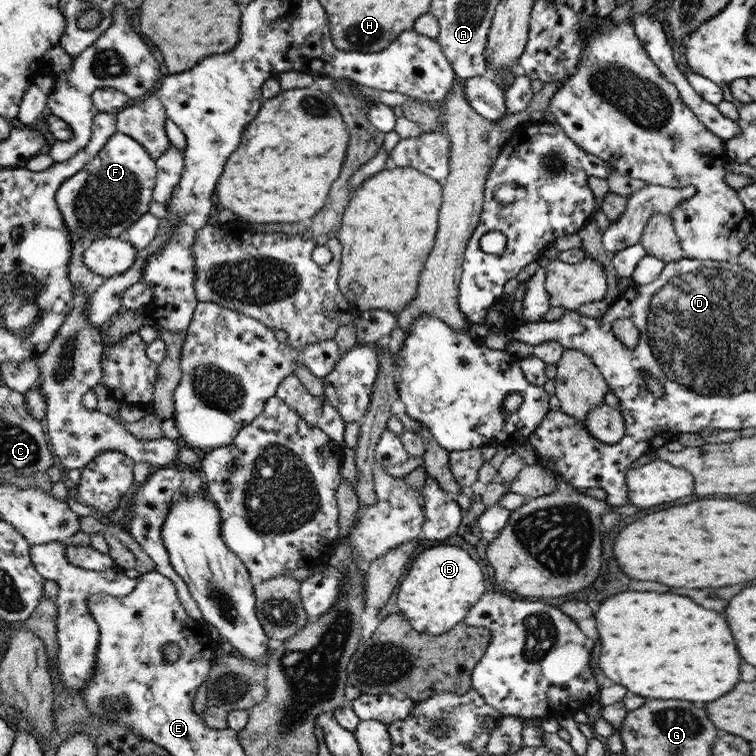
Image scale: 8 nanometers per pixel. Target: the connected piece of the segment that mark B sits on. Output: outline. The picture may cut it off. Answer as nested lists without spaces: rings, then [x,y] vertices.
[[[440,544],[424,550],[410,563],[408,574],[405,573],[400,582],[396,605],[414,630],[441,635],[464,620],[470,607],[484,592],[484,574],[470,554],[454,545]]]

